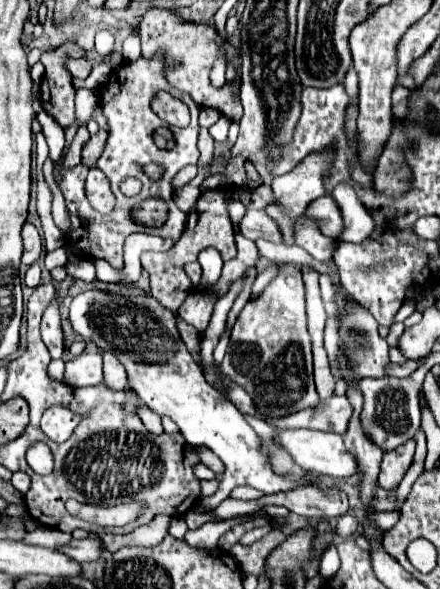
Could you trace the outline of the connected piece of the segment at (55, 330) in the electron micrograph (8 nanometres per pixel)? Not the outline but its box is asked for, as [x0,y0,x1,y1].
[40,293,64,359]

